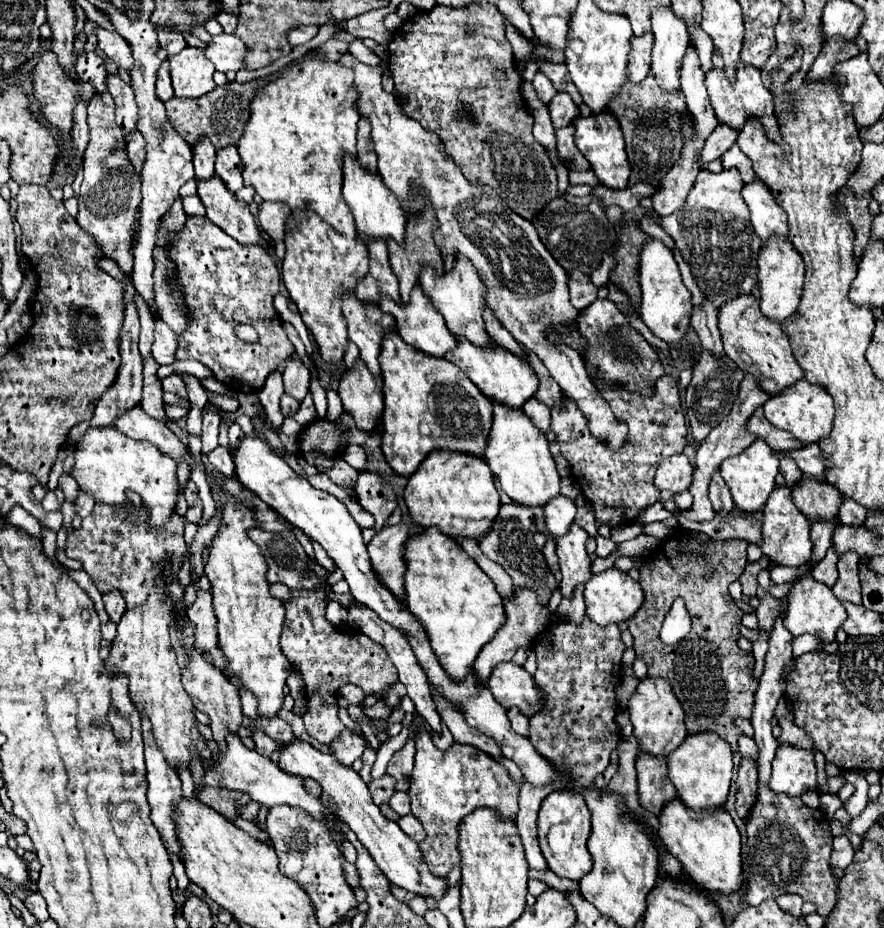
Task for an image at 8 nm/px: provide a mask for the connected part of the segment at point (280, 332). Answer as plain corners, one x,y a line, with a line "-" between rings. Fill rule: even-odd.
190,216
188,224
180,230
180,236
176,236
176,244
170,248
172,260
176,260
176,284
180,284
184,292
184,300
188,304
192,324
186,328
184,334
178,336
178,352
176,358
194,358
208,366
212,374
222,382
228,384
236,392
258,392
264,386
264,380
268,374
272,374
276,368
280,368
296,350
294,344
288,340
284,328
282,328
282,318
276,312
272,298
280,290
280,272
274,264
274,258
262,248
262,246
244,246
236,244
236,240
228,234
224,234
216,224
212,224
208,218
196,218
-
236,322
250,324
258,330
258,342
248,344
240,342
234,336
232,326

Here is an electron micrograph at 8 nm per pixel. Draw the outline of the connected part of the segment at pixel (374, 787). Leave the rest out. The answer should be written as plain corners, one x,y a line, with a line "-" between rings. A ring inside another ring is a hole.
385,774
379,779
373,780
368,785
369,791
372,792
372,800
374,800
374,804
386,804
390,798
392,798
392,794
396,792
396,778
392,778
392,776
388,776

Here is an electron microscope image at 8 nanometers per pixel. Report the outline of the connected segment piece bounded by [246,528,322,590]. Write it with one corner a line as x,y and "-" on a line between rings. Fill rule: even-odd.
250,528
246,534
250,540
254,540
260,546
266,558
268,582
282,582
294,590
298,588
314,590
322,586
320,580
300,580
300,572
306,568
308,556
302,544
294,536
272,534
260,528

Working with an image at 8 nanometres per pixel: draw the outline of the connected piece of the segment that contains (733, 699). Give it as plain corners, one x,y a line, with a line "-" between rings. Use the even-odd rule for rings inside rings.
678,536
668,538
660,548
656,548
650,556
646,556
640,566
640,576
642,576
640,584
646,594
646,600
642,608
636,612
636,616
628,620
628,630
634,636
636,658
648,664
648,676
660,676
670,680
670,686
686,712
688,734
716,732
722,740
726,740
732,746
734,752
738,750
738,738
744,734
740,726
736,726
736,720
752,718
754,694
758,688
758,682
754,680
754,656
750,652
740,650
738,646
740,632
736,626
740,624
742,610
736,606
736,602
728,594
728,584
738,580
748,564
746,546
748,544
744,540
698,544
696,540
686,542
-
676,596
682,596
686,600
686,608
690,610
690,616
692,616
692,632
676,646
666,646
660,640
660,628

